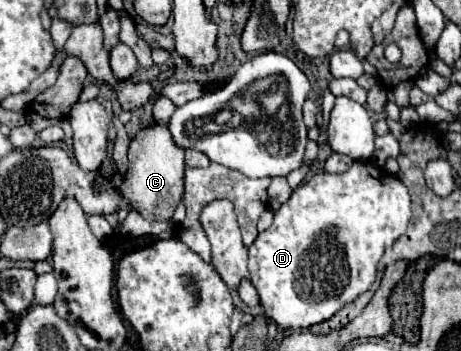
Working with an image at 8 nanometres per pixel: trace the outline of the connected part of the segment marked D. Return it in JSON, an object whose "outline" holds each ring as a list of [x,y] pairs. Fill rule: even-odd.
{"outline":[[[355,161],[351,169],[341,175],[315,173],[307,183],[293,189],[289,201],[275,211],[273,225],[259,233],[249,245],[251,283],[259,293],[265,315],[283,329],[309,329],[319,321],[331,319],[343,305],[355,301],[355,297],[371,289],[377,277],[379,259],[383,257],[385,249],[405,233],[409,219],[411,195],[407,187],[399,179],[383,173],[383,169],[377,169],[371,161]],[[371,171],[381,171],[381,181],[373,177]],[[335,233],[347,233],[347,247],[337,243]]]}

